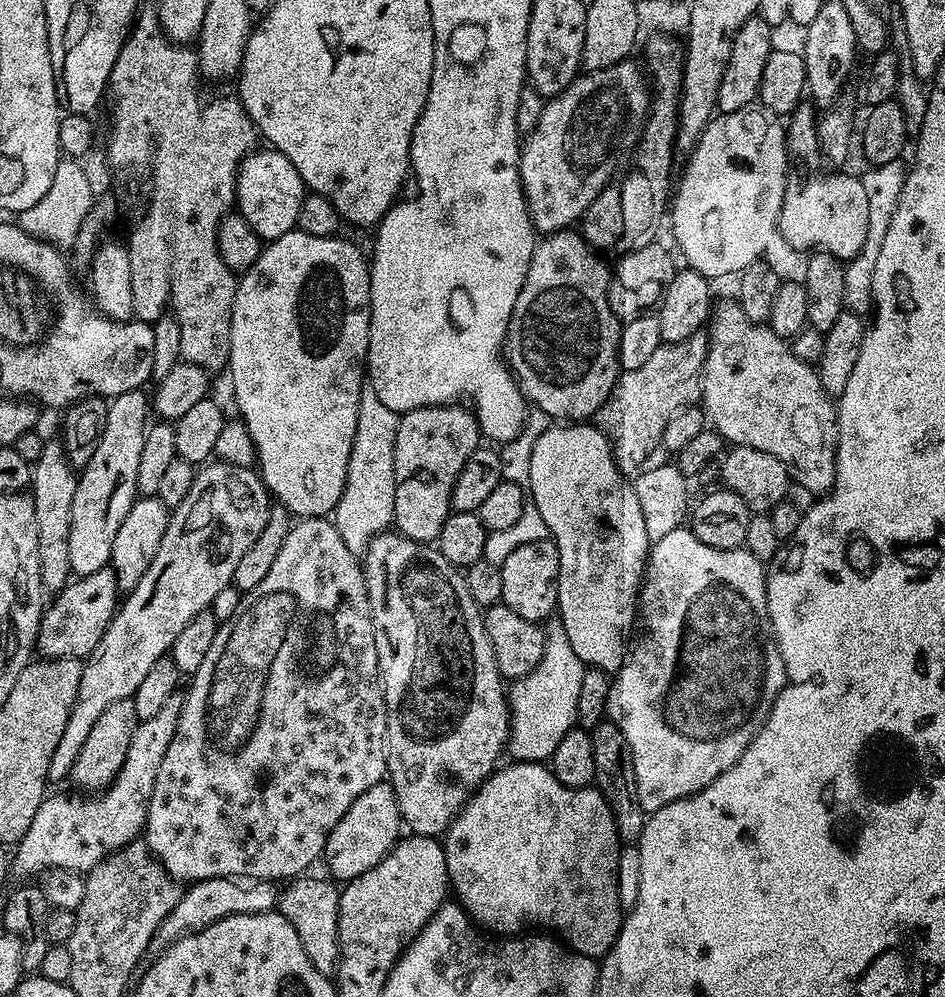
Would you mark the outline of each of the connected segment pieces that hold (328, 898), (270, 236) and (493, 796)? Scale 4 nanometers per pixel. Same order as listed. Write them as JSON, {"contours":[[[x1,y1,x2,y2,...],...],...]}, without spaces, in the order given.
{"contours":[[[301,874,285,883,278,892,278,911,294,926,306,950,306,958,323,976,331,977,340,962,340,939,338,938,338,902,340,888,331,879,319,880,313,874]],[[275,150,260,151,249,152,240,163,240,172,236,176,235,207,238,214,250,222,261,240,271,242,296,228,298,210,302,210,306,195,306,185,286,154]],[[508,762,505,768,497,767,491,776,480,783,479,788,472,793,472,797,465,802,464,809,452,819,452,825,442,837,442,843,446,854,446,870,451,891,460,907,481,929,492,934,520,934,532,929,547,930,559,937,572,951,581,952,583,956,593,958,602,958,614,946,620,933,622,919,622,909,618,902,618,878,616,877,622,841,616,830,610,806,595,787,571,788,564,785,555,776,551,767,540,762]]]}

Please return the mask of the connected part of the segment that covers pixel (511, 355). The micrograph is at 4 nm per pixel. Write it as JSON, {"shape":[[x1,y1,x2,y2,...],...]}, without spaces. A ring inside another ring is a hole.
{"shape":[[561,230,548,235,539,241,530,258,530,270,526,270,526,282,522,286,522,294,518,294,518,302,514,302,514,314,510,318,508,336,504,340,506,363,512,369,525,397,535,407,541,408,549,418,560,422,584,422,595,417,596,411,606,402,608,395,616,384,616,377,621,371,620,367,620,330,622,322,614,314,608,301,608,286,610,283,610,268,603,264,601,257,588,247,588,241,576,230]]}

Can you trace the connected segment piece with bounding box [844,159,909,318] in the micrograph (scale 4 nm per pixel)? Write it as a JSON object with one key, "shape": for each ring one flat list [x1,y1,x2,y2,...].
{"shape":[[903,159,869,167,868,173,863,173,862,179,866,186,866,199,870,205,870,219,866,230,866,246,858,250,853,260,844,264,846,278,846,294,844,306,847,311,856,312,862,318,873,311,872,291,874,290,874,262,878,262,880,244,886,238,886,230,890,230,890,218,894,218,894,210,898,210,898,198,902,198,902,186,906,182,909,169]]}

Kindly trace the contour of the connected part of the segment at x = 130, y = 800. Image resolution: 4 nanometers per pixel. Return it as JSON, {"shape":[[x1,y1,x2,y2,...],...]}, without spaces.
{"shape":[[177,694,166,698,166,706,154,714,154,718,139,721,132,735,130,750,126,750,126,762,115,780,99,794,76,794,80,796,45,795,38,806,38,814,34,814,34,822,30,822,30,830,20,839,14,848,14,872,20,876,44,874,53,868,68,868,70,871,87,874,98,862,102,862,111,852,125,848,141,835,144,821,148,818,148,799,154,794,154,778,158,778,158,766,162,766,162,758,166,758,166,750,170,750,170,742,174,738,174,730,178,730,178,718,182,714,184,696]]}

